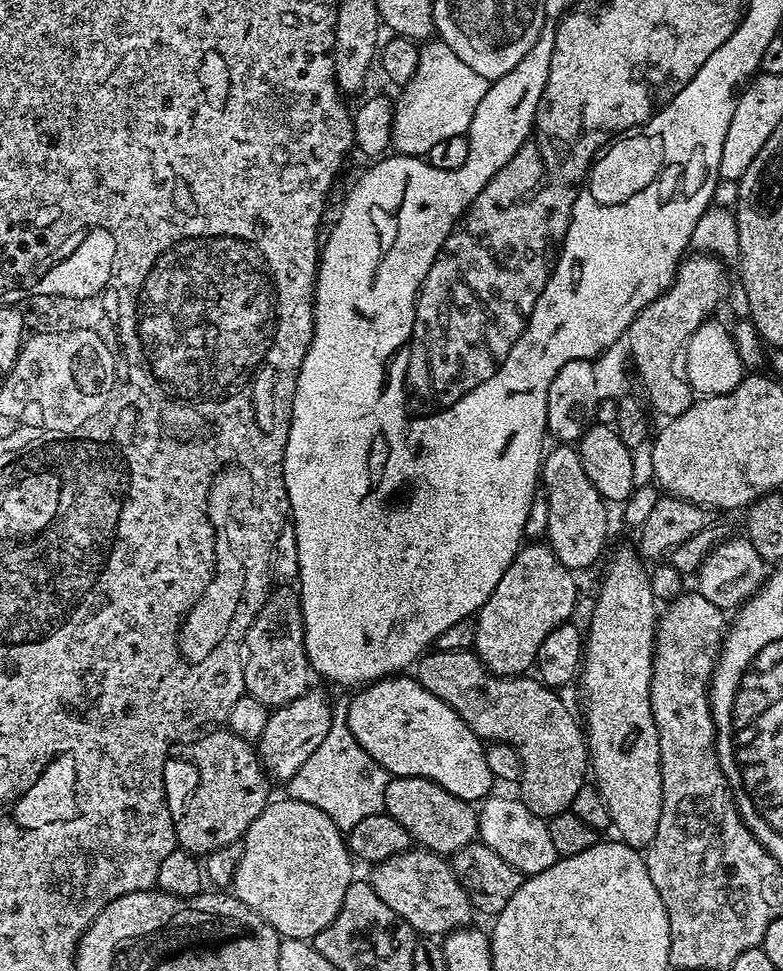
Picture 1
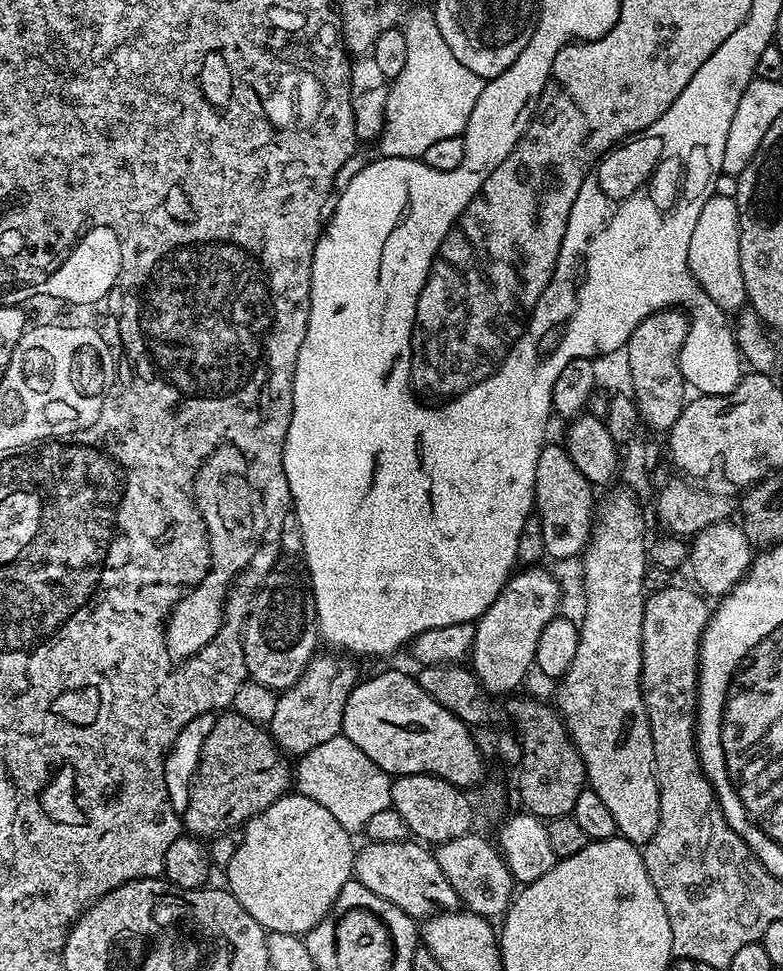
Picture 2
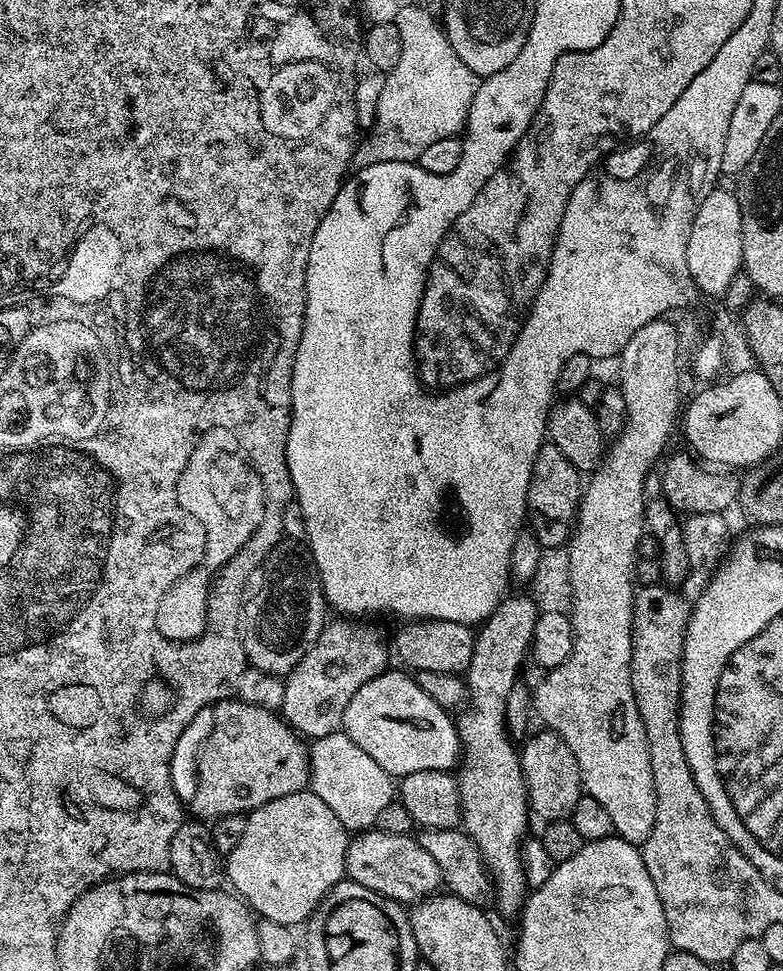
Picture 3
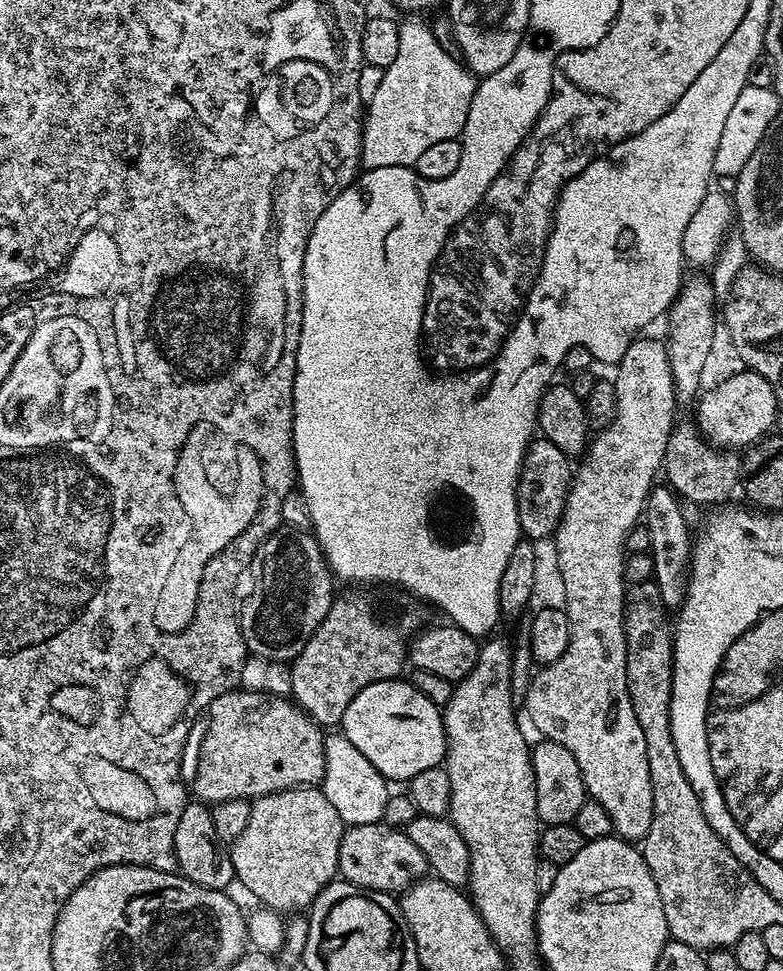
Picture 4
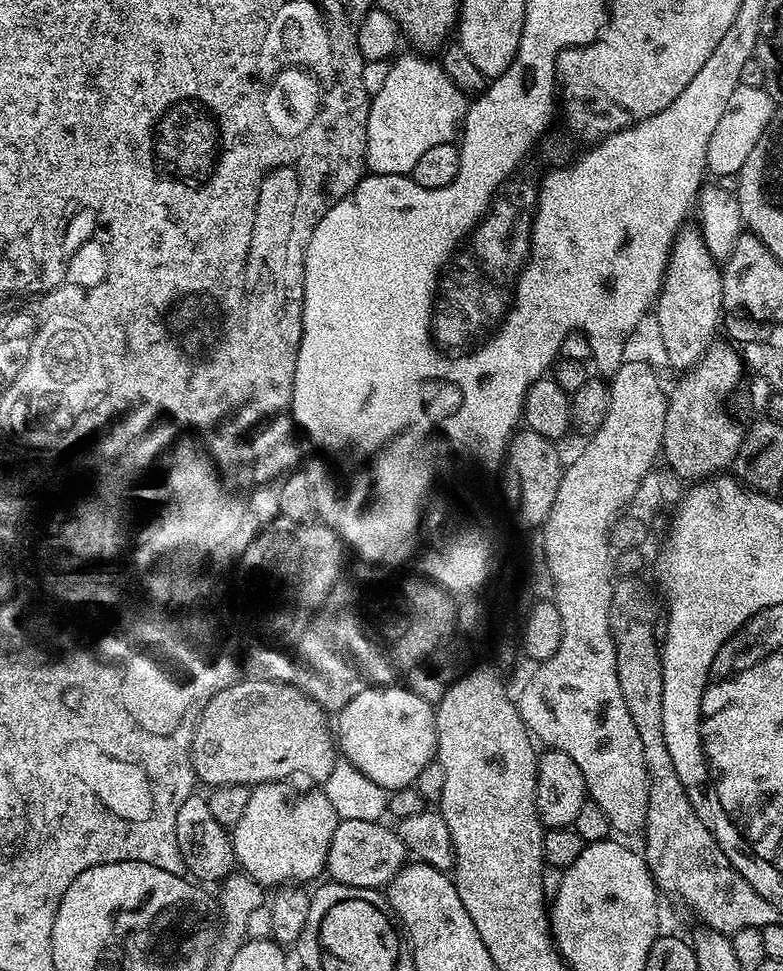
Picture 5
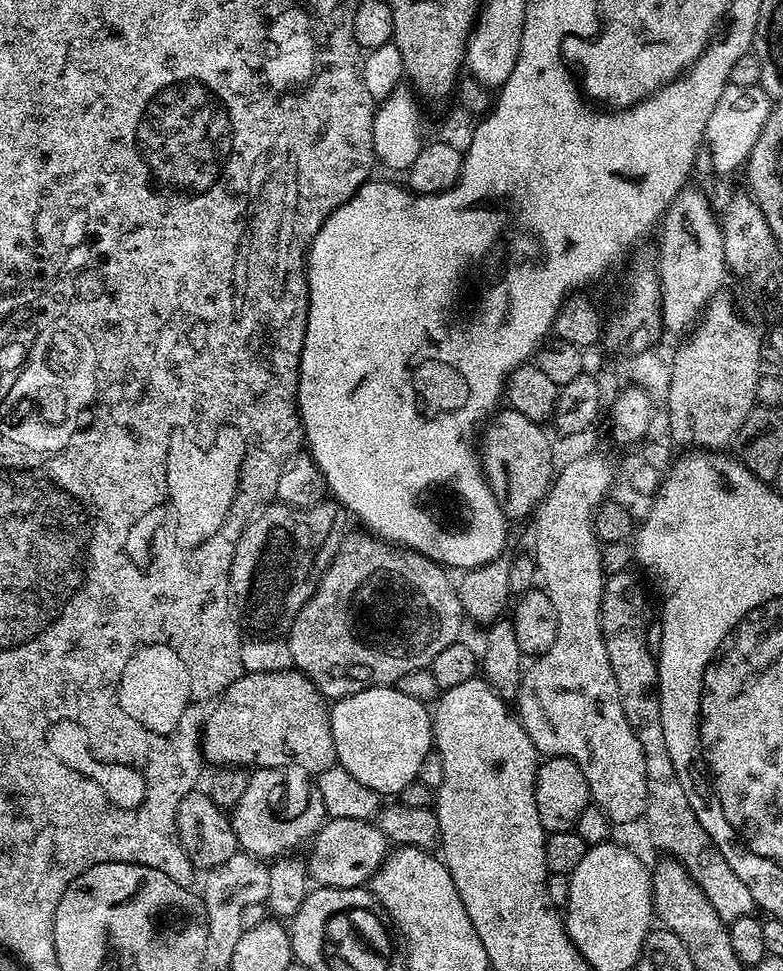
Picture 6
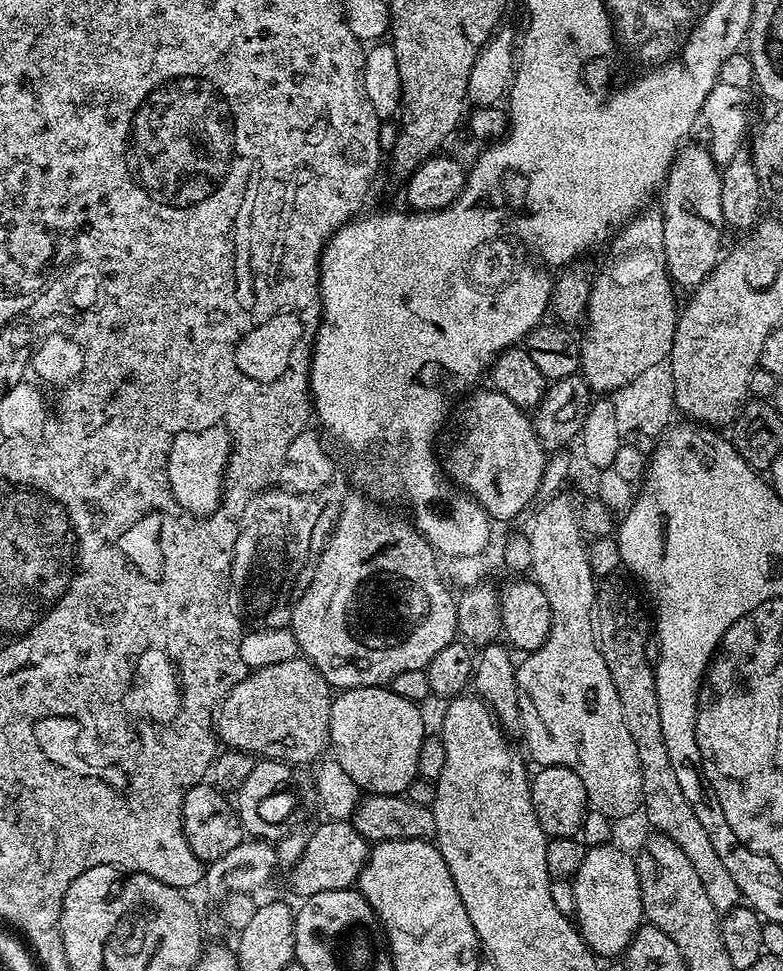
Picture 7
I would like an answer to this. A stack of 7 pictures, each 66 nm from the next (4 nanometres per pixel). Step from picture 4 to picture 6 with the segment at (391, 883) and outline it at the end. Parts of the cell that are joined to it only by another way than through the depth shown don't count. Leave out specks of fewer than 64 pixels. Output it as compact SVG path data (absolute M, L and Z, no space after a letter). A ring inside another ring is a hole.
M358 818L325 819L311 841L312 853L306 856L313 885L322 888L359 888L367 885L383 865L390 851L390 841L372 820Z

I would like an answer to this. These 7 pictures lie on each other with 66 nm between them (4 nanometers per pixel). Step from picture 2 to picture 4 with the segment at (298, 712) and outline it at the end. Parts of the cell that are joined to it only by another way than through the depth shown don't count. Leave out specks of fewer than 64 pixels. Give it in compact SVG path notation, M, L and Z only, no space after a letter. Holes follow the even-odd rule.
M348 590L345 596L337 595L310 642L306 642L296 659L291 661L291 699L300 705L300 709L311 720L315 720L321 726L339 725L346 714L346 706L350 706L352 699L366 686L401 675L400 667L403 666L404 655L408 652L408 639L417 635L416 627L419 626L425 609L415 599L404 598L399 604L394 597L383 596L380 592L383 591Z

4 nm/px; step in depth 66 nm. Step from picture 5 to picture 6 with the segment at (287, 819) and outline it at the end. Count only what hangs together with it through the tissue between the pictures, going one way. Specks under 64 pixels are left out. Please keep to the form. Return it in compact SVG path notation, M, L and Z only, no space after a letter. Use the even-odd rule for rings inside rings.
M271 768L255 769L254 779L246 786L242 799L230 809L230 819L237 845L251 856L259 856L264 862L287 857L295 853L292 851L302 847L304 843L305 847L320 831L326 819L322 794L319 790L312 792L308 805L297 816L292 816L289 820L276 816L276 807L284 796L284 780L280 776L283 775L274 774Z

